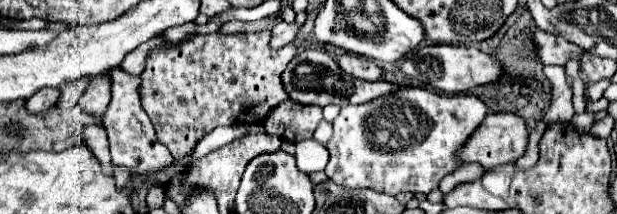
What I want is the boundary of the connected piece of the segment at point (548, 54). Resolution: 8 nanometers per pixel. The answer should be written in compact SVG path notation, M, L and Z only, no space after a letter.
M534 30L534 42L538 46L538 56L544 64L566 64L570 60L580 62L582 54L586 52L584 48L574 46L564 38L542 30Z

